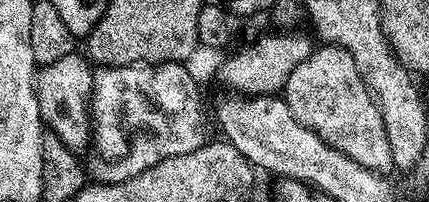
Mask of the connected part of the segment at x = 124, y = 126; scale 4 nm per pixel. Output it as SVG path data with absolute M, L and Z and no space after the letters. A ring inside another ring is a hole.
M141 62L100 66L93 71L88 160L86 156L93 181L122 182L150 170L159 160L190 154L203 146L204 104L195 78L184 68L180 62Z

